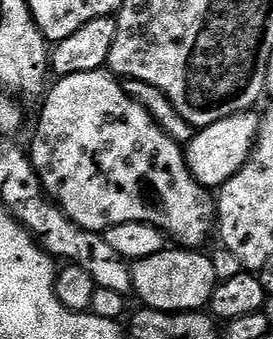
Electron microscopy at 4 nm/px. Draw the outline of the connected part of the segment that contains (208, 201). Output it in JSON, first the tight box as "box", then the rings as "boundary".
{"box":[29,70,217,250],"boundary":[[[100,70],[89,74],[60,76],[50,85],[42,104],[43,109],[39,112],[39,125],[35,128],[35,137],[31,140],[31,148],[29,147],[31,164],[35,168],[35,173],[39,176],[39,181],[43,183],[43,191],[55,201],[56,206],[70,220],[77,222],[77,226],[81,226],[85,230],[100,234],[113,226],[121,226],[121,222],[152,224],[154,228],[159,228],[170,237],[176,245],[188,250],[199,250],[204,247],[202,244],[206,242],[207,235],[210,232],[212,235],[217,224],[217,204],[212,193],[195,180],[195,176],[190,172],[187,165],[187,158],[181,145],[165,134],[163,127],[151,117],[149,110],[145,110],[145,106],[141,106],[136,100],[129,98],[129,94],[125,94],[122,83],[110,71]]]}

